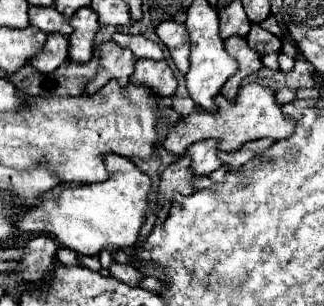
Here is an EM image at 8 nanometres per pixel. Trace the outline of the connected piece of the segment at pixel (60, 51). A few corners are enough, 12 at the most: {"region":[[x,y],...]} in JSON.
{"region":[[47,34],[41,54],[31,64],[55,72],[69,60],[67,36]]}

